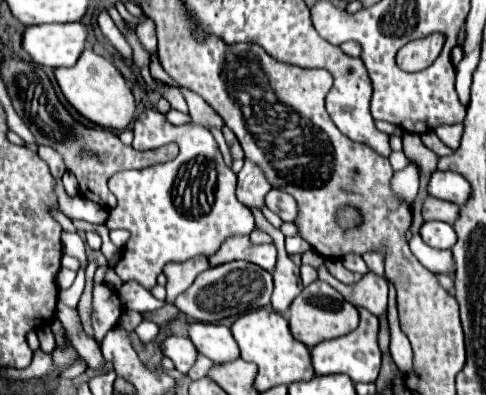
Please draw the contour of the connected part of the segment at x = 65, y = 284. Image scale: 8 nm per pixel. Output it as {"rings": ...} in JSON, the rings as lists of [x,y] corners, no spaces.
{"rings":[[[61,268],[61,270],[59,270],[59,274],[57,274],[57,286],[59,286],[61,290],[69,288],[69,286],[73,284],[73,280],[75,280],[75,272],[73,272],[73,270],[67,270],[67,268]]]}

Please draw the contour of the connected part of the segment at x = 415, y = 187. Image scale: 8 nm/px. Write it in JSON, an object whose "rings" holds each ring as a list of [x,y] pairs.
{"rings":[[[409,164],[405,170],[395,172],[391,180],[391,190],[409,206],[413,206],[419,192],[419,170],[415,164]]]}

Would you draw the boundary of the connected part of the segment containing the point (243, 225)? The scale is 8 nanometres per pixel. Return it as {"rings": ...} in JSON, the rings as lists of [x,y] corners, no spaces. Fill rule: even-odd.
{"rings":[[[147,110],[141,114],[135,124],[133,124],[133,148],[135,150],[155,150],[167,144],[177,144],[179,146],[179,156],[163,162],[163,164],[153,164],[141,170],[127,170],[127,172],[117,172],[109,178],[109,190],[117,198],[117,206],[109,212],[107,228],[125,228],[131,232],[129,242],[123,248],[123,262],[115,266],[117,276],[123,282],[137,282],[145,290],[153,290],[157,286],[157,276],[163,272],[165,264],[169,262],[185,262],[195,256],[213,256],[217,248],[229,238],[229,236],[245,236],[255,230],[253,214],[249,208],[245,208],[237,198],[235,198],[235,184],[237,176],[233,170],[223,162],[221,150],[213,138],[213,134],[195,124],[183,124],[183,126],[173,126],[165,120],[163,114],[157,110]]]}

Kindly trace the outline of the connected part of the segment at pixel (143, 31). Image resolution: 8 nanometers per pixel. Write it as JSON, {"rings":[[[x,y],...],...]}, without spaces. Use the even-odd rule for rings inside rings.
{"rings":[[[149,18],[141,20],[141,24],[137,26],[137,38],[139,38],[139,42],[143,44],[143,48],[149,54],[157,52],[157,36],[155,36],[155,24],[153,24],[153,20],[149,20]]]}

